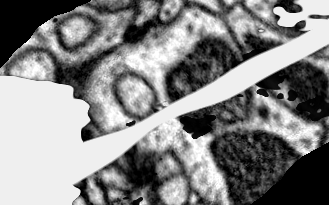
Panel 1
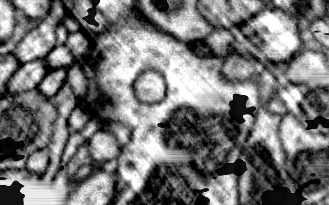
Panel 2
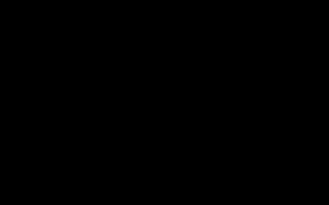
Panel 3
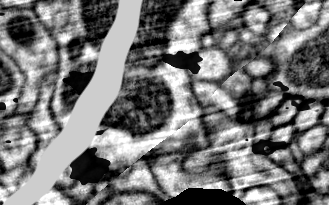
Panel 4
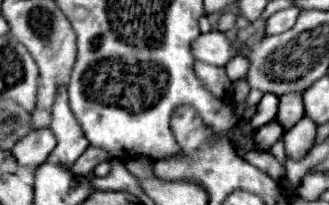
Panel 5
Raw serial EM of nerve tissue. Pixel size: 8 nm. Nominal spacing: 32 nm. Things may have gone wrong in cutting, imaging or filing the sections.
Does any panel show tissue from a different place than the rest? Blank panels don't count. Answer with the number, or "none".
none

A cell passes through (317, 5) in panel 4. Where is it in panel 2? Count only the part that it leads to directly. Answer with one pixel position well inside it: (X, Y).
(36, 162)

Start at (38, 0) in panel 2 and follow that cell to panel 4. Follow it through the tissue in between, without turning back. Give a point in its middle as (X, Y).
(324, 180)

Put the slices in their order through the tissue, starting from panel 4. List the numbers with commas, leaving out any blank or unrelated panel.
4, 5, 1, 2

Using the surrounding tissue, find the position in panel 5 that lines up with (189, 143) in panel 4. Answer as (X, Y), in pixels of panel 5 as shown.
(159, 143)

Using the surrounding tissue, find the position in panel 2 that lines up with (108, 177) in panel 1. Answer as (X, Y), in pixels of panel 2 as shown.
(77, 81)

